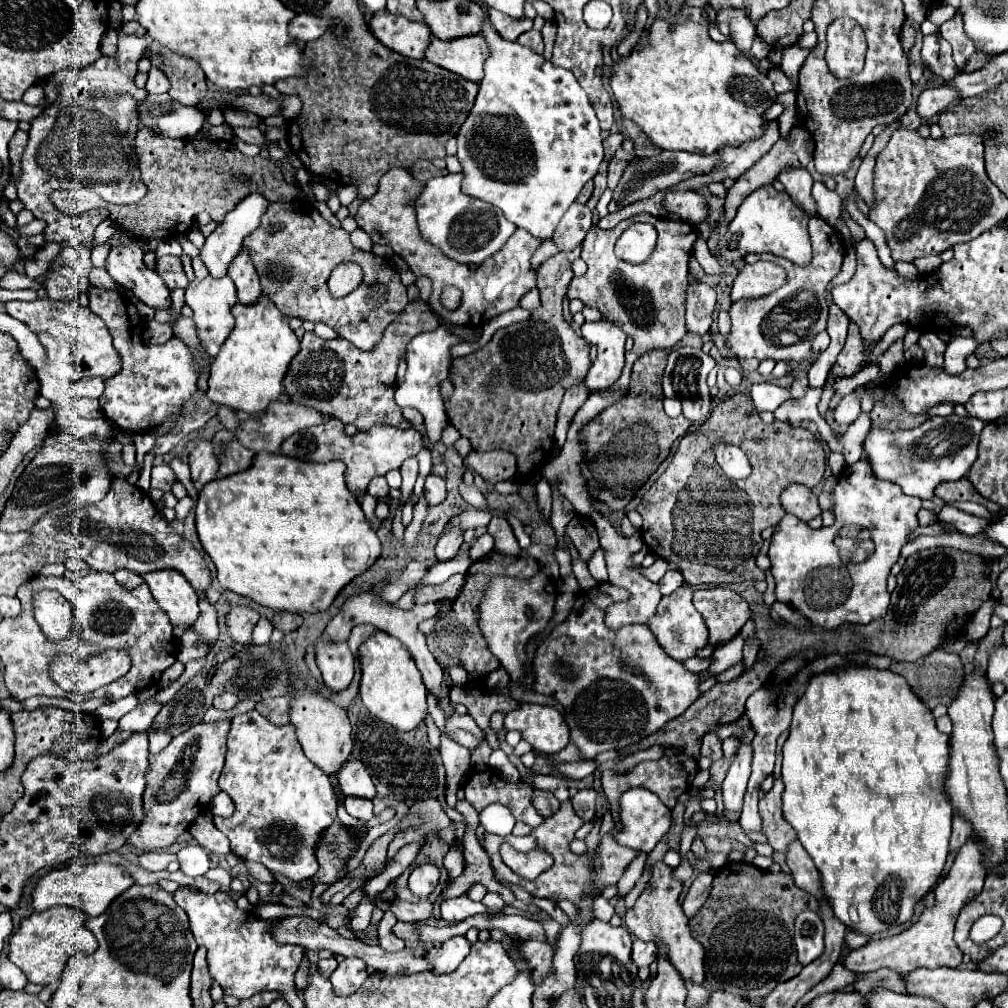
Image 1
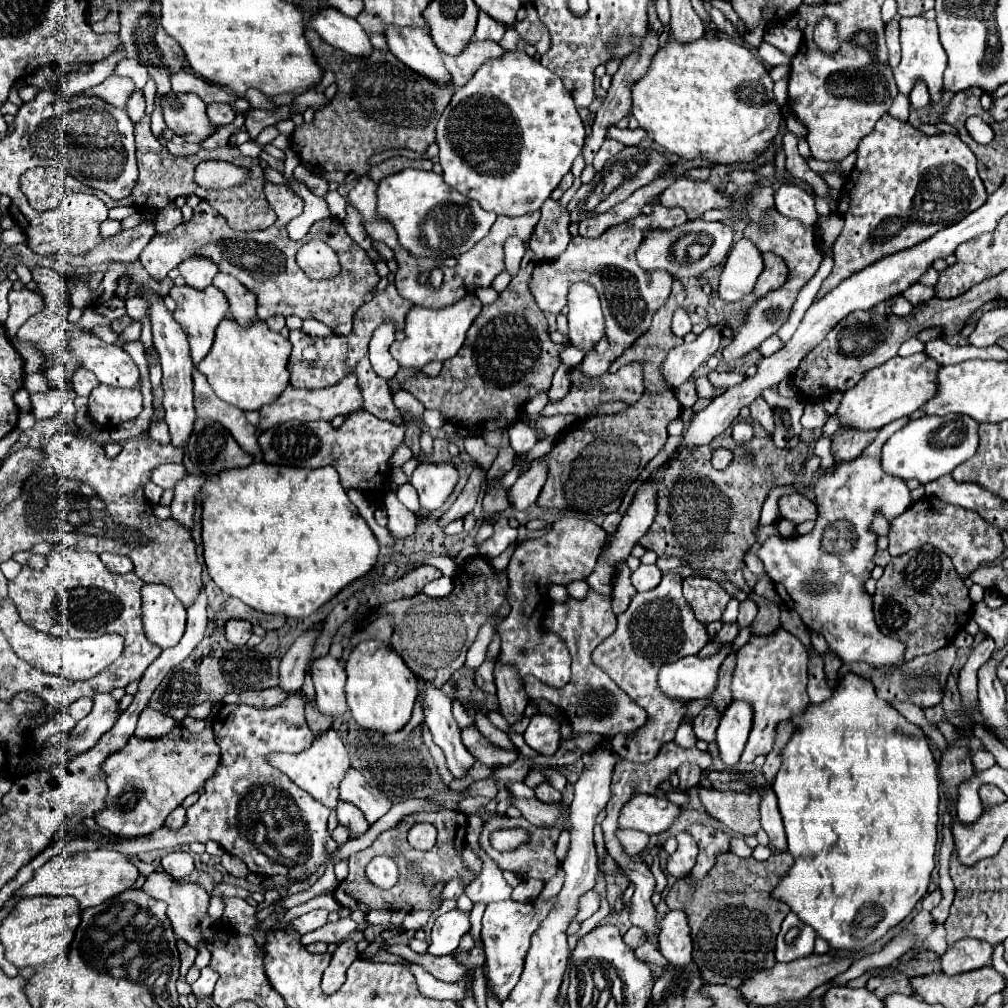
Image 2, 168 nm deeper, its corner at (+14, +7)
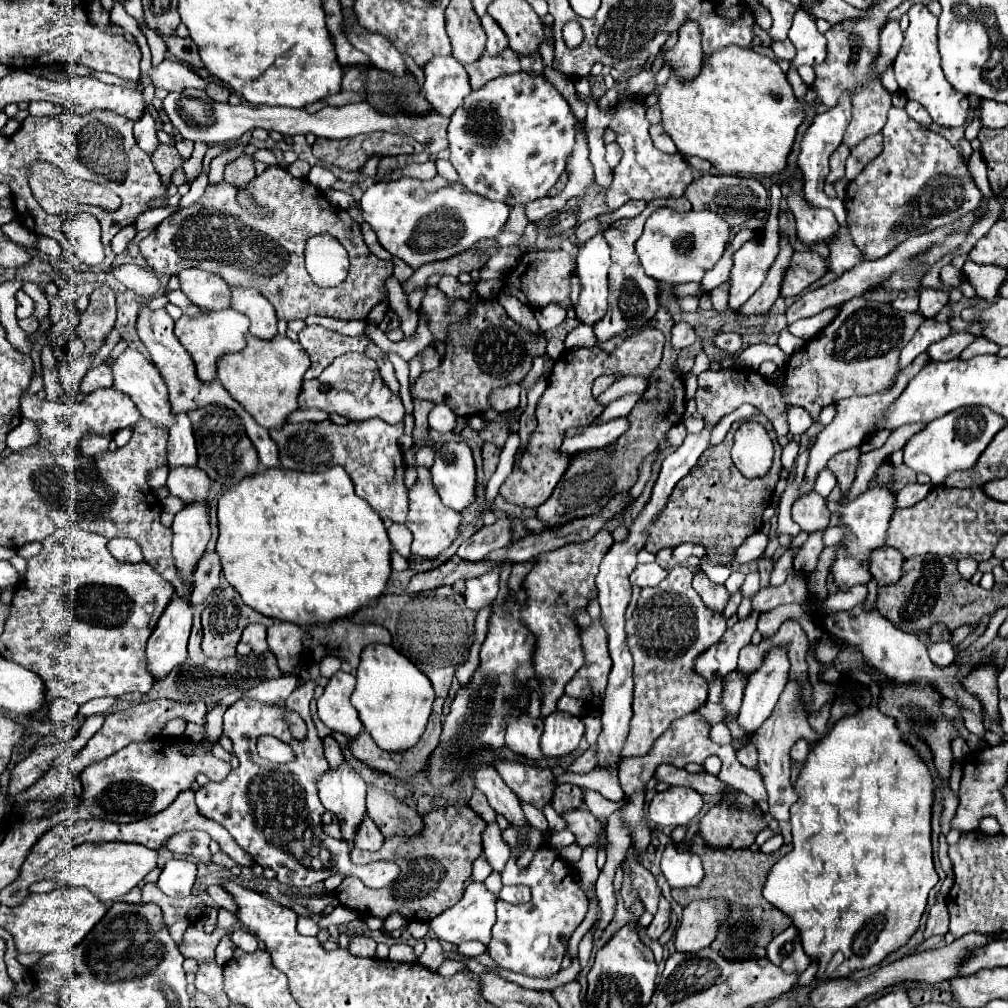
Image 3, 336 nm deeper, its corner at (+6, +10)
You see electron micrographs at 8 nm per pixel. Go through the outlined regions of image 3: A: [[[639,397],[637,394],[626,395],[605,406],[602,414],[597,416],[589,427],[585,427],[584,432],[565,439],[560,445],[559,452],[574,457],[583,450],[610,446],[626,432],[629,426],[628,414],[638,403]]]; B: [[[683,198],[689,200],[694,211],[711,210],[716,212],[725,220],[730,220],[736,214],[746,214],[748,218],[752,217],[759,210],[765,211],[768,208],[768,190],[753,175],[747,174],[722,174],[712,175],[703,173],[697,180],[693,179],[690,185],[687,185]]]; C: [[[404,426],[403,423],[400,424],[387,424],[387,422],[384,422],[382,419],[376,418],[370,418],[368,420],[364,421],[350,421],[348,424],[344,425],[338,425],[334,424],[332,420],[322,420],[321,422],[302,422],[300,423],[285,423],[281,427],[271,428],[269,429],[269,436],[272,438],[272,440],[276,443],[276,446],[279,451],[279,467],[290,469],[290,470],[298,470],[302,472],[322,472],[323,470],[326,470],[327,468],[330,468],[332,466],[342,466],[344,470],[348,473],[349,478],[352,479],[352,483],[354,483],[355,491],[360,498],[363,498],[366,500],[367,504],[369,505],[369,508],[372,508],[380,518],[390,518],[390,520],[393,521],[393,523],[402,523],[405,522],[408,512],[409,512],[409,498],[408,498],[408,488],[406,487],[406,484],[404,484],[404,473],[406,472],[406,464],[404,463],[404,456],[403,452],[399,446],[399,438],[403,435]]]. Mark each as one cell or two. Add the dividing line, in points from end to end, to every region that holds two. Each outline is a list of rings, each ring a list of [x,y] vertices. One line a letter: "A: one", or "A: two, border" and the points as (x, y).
A: two, border (627, 417), (616, 417), (599, 425), (591, 425)
B: one
C: one

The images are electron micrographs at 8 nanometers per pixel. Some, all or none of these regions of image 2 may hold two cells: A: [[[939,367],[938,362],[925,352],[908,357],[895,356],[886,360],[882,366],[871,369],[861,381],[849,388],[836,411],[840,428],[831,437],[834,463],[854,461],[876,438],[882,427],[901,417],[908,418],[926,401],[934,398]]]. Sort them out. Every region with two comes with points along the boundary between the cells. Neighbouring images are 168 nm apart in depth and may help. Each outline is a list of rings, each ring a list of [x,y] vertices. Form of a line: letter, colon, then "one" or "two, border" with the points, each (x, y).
A: two, border (840, 428), (849, 427), (862, 431), (869, 429), (878, 430)

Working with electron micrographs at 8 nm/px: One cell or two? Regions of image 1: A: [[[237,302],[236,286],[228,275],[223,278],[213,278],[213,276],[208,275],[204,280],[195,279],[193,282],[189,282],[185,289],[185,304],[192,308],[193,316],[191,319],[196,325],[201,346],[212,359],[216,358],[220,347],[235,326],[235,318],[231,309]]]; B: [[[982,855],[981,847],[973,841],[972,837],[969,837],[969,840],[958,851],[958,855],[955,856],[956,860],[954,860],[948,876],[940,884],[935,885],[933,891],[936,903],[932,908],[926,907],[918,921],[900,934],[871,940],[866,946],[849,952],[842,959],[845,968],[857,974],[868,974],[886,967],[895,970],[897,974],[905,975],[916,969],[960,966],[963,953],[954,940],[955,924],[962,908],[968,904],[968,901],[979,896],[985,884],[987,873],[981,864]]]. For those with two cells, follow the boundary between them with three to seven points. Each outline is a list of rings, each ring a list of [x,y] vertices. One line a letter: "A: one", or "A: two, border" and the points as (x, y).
A: one
B: one

